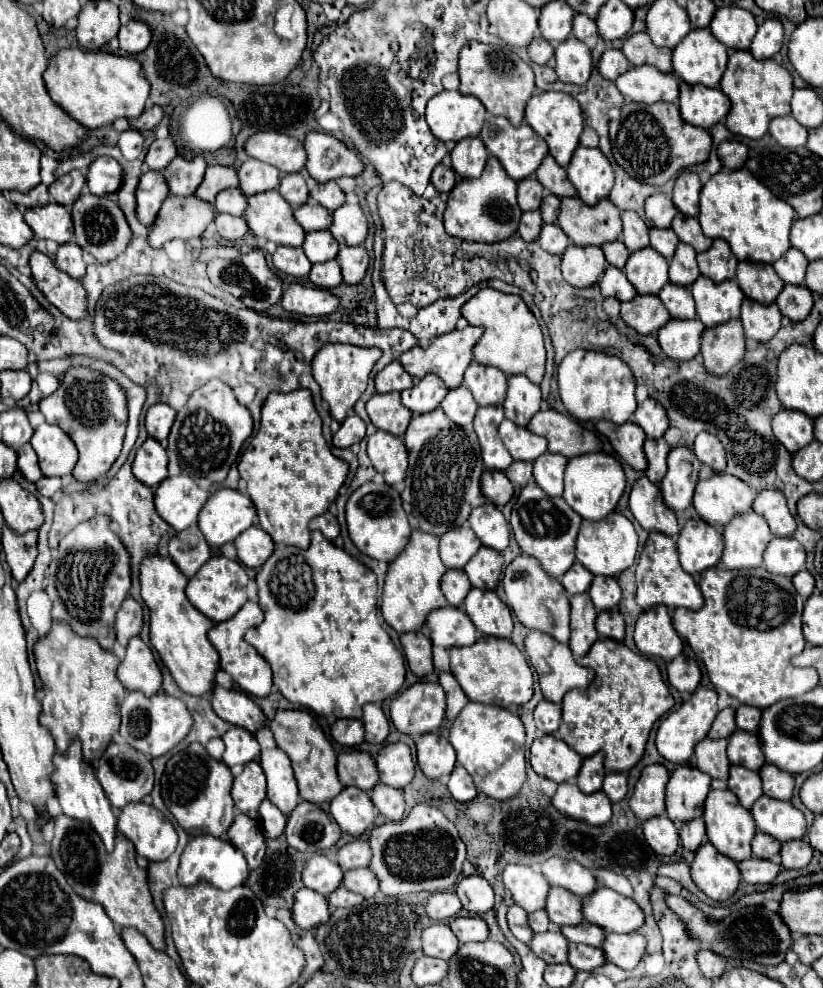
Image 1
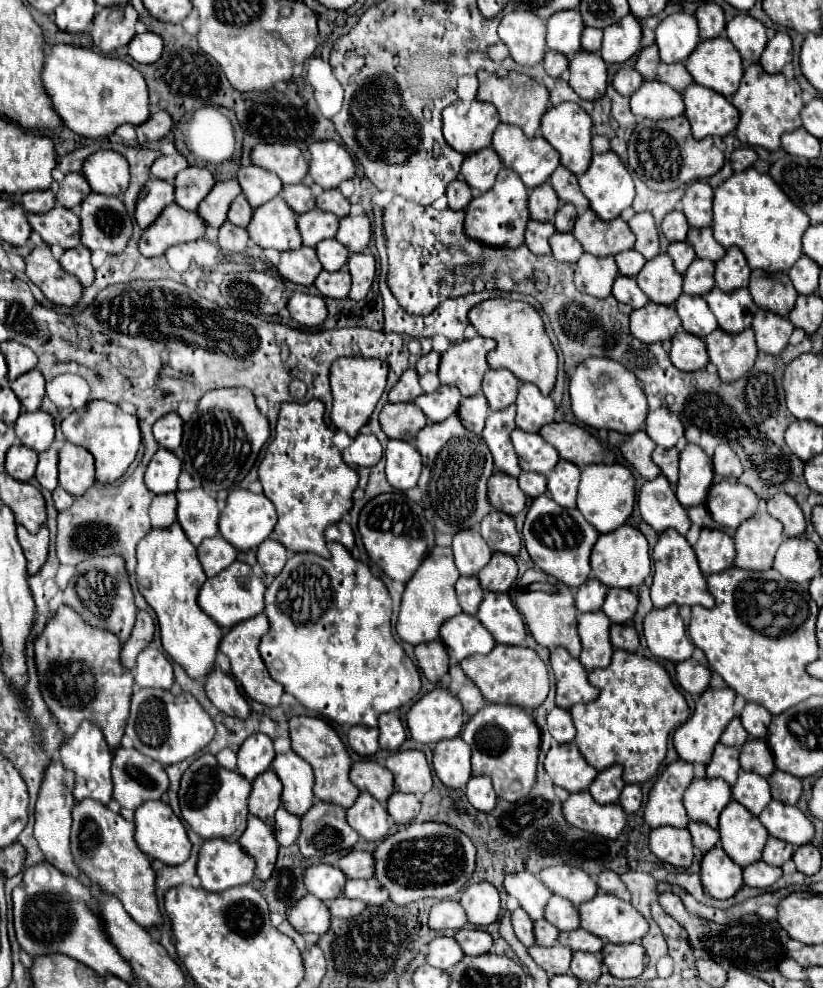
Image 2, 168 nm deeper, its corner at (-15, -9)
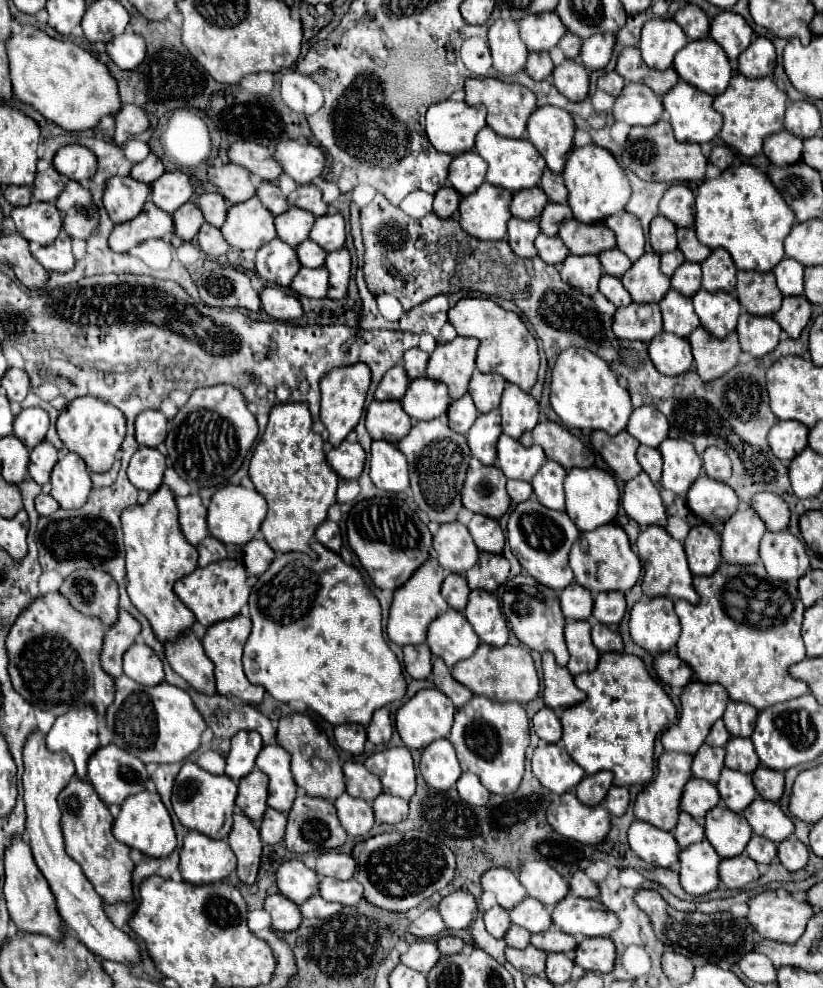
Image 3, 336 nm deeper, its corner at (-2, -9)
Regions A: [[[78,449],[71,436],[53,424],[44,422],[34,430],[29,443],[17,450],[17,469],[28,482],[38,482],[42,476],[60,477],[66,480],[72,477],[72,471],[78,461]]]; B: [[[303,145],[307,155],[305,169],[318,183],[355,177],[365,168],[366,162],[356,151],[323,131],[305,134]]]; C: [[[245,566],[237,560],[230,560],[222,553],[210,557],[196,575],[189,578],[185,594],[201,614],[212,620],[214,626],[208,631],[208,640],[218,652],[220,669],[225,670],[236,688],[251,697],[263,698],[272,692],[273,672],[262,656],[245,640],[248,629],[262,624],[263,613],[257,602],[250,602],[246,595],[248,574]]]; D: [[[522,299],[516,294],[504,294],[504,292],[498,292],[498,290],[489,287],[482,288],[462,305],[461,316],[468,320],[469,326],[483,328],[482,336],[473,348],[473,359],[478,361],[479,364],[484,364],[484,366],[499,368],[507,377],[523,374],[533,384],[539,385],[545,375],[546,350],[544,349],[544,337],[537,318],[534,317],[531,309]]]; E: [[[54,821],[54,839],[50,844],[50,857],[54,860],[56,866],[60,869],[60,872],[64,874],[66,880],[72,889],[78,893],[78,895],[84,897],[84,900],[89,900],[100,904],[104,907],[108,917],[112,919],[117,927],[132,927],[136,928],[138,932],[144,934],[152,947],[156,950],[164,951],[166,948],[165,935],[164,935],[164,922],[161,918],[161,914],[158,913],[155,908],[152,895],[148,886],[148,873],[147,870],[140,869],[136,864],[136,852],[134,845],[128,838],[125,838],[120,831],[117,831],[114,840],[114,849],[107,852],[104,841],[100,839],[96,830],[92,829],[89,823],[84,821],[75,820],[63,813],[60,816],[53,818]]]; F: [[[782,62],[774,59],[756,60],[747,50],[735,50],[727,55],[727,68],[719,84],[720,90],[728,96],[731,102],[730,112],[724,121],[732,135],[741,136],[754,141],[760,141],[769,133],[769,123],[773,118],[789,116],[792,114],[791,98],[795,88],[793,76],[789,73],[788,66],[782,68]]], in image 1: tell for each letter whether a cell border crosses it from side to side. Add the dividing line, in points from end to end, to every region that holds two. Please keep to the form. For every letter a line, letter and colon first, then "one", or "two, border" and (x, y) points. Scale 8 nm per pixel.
A: two, border (28, 443), (33, 447), (43, 475)
B: one
C: two, border (249, 601), (227, 619), (214, 623)
D: one
E: one
F: one

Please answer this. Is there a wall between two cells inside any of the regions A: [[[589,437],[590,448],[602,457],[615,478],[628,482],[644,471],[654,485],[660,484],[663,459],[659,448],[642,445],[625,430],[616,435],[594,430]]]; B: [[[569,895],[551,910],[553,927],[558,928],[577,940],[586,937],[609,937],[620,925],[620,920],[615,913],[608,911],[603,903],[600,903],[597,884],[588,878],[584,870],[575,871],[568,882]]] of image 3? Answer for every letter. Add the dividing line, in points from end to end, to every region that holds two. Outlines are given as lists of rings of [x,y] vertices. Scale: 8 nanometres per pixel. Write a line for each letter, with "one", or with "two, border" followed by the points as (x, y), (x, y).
A: two, border (640, 443), (637, 446), (636, 459), (643, 470)
B: two, border (569, 894), (584, 898), (598, 900)

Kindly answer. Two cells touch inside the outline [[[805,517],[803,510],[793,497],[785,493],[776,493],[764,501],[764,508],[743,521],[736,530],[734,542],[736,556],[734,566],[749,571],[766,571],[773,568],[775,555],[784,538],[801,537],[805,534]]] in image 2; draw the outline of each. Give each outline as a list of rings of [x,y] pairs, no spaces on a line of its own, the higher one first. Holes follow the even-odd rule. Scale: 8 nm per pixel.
[[[776,493],[764,501],[764,509],[769,512],[769,515],[780,521],[784,538],[804,536],[806,520],[803,510],[796,504],[793,497],[785,493]]]
[[[764,508],[743,521],[736,530],[734,566],[749,571],[773,568],[775,555],[784,541],[780,521]]]

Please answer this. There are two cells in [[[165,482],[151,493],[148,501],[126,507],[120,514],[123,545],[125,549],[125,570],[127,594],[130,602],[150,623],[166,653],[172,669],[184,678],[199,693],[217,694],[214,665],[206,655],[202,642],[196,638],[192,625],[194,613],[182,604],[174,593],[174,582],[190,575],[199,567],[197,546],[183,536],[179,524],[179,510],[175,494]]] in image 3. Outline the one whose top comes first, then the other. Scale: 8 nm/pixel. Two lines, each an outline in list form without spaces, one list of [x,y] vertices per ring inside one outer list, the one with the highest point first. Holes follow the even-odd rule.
[[[165,482],[151,493],[148,501],[126,507],[120,514],[127,594],[130,602],[150,623],[161,643],[180,639],[195,623],[194,613],[174,593],[174,582],[199,567],[197,546],[183,536],[175,494]]]
[[[192,628],[173,643],[163,644],[172,669],[199,693],[217,694],[214,665],[206,655],[202,642]]]

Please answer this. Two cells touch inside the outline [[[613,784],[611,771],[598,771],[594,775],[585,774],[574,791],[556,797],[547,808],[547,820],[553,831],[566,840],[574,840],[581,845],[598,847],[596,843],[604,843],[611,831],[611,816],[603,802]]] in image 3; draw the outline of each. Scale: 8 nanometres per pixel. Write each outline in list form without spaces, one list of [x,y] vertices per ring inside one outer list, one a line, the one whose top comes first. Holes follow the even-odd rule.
[[[598,771],[594,775],[585,774],[582,781],[575,787],[580,803],[586,806],[603,804],[606,795],[613,784],[613,774],[611,771]]]
[[[574,791],[556,797],[548,806],[546,816],[553,831],[566,840],[574,840],[581,845],[598,847],[596,843],[604,843],[611,831],[611,816],[605,806],[586,806],[580,803]]]

